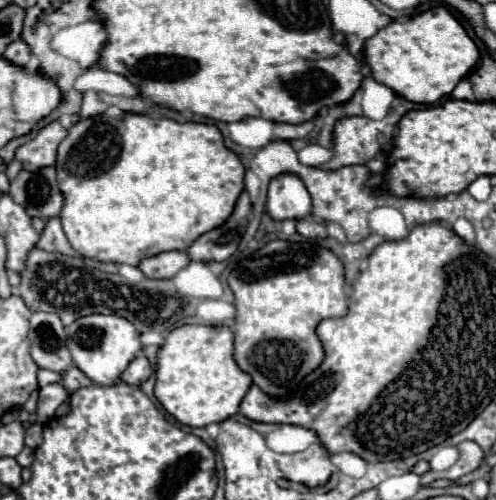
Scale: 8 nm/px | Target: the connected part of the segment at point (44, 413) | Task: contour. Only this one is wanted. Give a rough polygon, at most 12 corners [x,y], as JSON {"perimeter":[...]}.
{"perimeter":[[64,384],[40,388],[38,422],[52,420],[54,410],[70,396]]}

